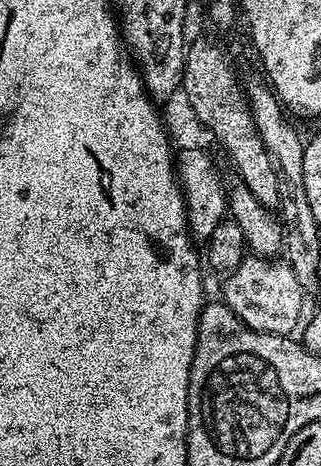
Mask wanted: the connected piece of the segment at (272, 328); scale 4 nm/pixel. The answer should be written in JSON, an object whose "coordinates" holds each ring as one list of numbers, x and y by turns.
{"coordinates":[[249,254,238,260,236,268,224,277,226,280,223,302,248,328,253,328,256,332,270,332,276,336,289,336,296,328,298,331,303,320,303,282,288,262,273,263,277,262,260,254]]}

